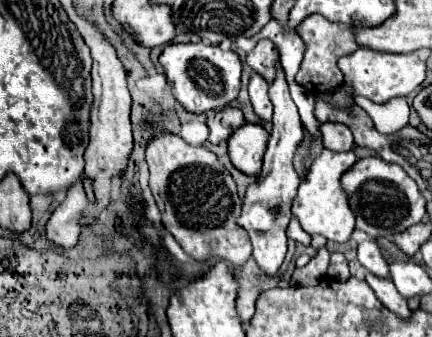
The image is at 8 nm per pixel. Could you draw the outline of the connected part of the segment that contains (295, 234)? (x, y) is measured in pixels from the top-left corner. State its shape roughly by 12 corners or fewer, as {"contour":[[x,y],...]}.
{"contour":[[292,217],[286,230],[289,239],[309,246],[308,235]]}

